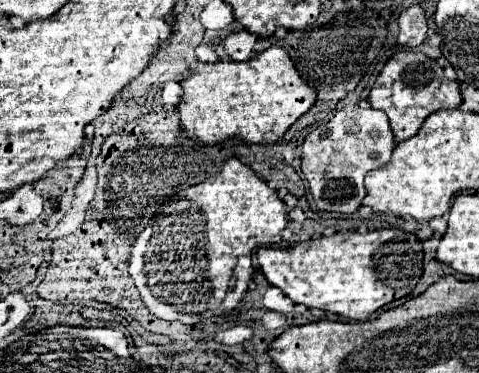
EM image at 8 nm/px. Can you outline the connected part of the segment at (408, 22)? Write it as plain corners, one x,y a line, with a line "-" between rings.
411,5
399,15
399,43
403,47
419,47
427,35
427,17
419,5

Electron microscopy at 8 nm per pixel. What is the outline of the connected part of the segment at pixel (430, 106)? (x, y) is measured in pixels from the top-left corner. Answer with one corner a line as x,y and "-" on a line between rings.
401,51
389,59
369,93
369,105
373,109
385,111
397,143
413,137
419,131
423,119
431,113
439,109
455,109
461,105
461,101
459,83
449,81
437,61
419,51

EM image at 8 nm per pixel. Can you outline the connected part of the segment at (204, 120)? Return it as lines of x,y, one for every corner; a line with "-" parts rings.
277,45
249,61
197,63
181,85
185,91
177,107
181,125
191,139
209,145
221,143
229,137
241,137
243,141
261,145
277,143
287,129
313,107
317,97
317,91
297,73
287,51

